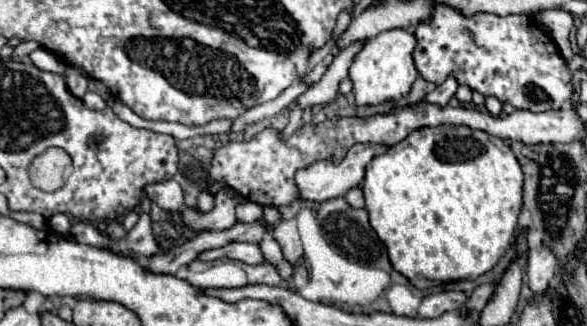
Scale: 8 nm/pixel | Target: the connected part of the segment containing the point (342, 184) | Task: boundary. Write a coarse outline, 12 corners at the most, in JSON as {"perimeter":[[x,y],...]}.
{"perimeter":[[354,145],[340,163],[296,173],[302,199],[328,201],[360,187],[368,163],[388,151]]}

